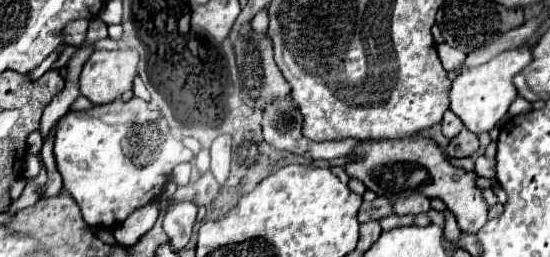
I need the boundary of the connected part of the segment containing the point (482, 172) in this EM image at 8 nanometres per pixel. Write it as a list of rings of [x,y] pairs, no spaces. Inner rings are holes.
[[[479,156],[479,158],[475,158],[473,172],[479,172],[479,176],[485,176],[485,178],[493,178],[495,176],[495,162],[487,160],[485,156]]]

